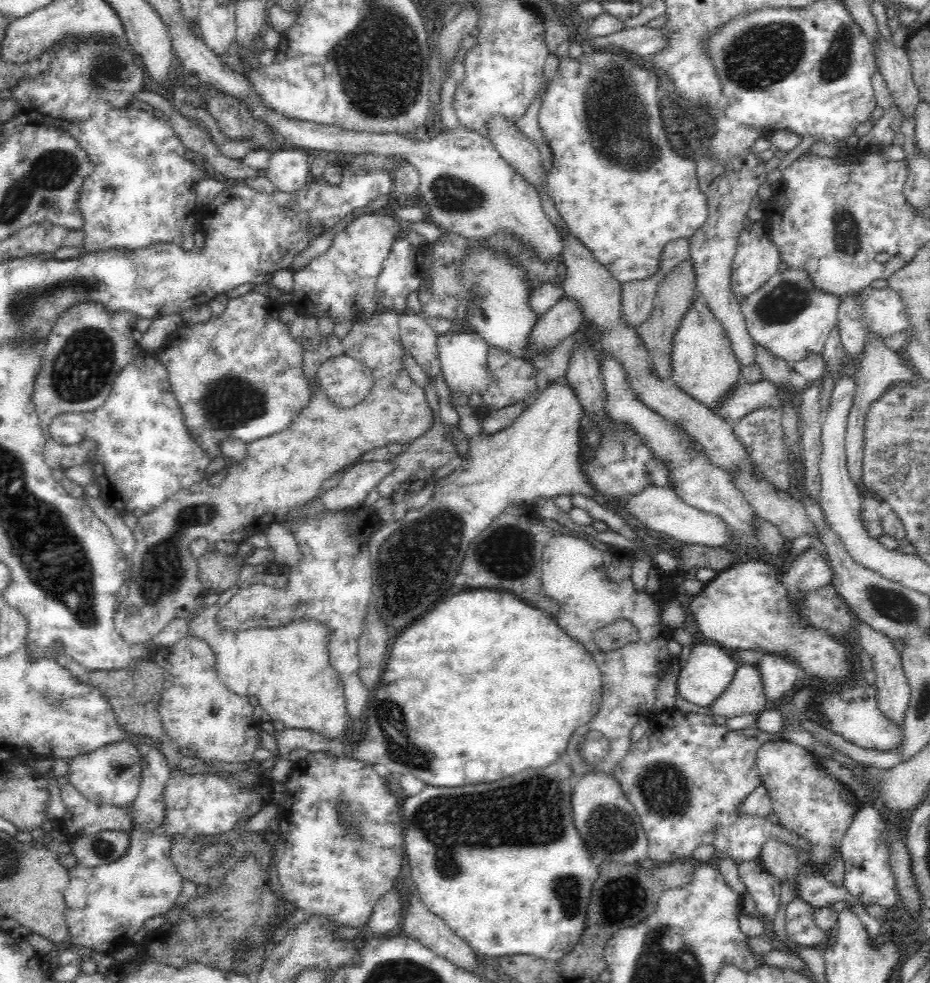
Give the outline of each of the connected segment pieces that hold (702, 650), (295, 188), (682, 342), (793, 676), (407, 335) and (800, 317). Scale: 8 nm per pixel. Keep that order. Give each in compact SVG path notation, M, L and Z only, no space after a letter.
M698 643L692 646L689 659L681 666L677 693L696 706L710 706L730 687L736 669L736 662L721 645Z
M289 146L272 152L267 168L267 177L278 191L295 195L310 179L310 159L305 151Z
M695 296L692 306L684 312L680 326L672 334L671 378L682 392L690 395L708 408L716 408L718 400L726 396L736 380L741 367L732 351L730 339L722 323L714 316L706 302Z
M760 652L758 672L762 679L762 686L769 705L781 702L794 688L794 682L803 670L791 658L774 654L773 652Z
M416 312L400 313L399 334L406 351L420 365L428 378L435 379L441 374L437 333L428 325L427 318Z
M787 269L772 276L756 294L748 296L741 302L741 314L744 315L745 325L756 346L767 349L769 354L780 358L788 364L804 360L810 356L822 354L826 339L835 328L836 312L840 299L817 290L809 275L802 269Z

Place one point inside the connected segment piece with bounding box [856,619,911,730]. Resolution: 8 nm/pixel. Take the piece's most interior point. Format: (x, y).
(893, 691)

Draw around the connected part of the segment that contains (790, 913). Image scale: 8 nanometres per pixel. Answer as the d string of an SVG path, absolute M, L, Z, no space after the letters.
M796 896L785 909L785 936L796 946L816 947L825 939L813 917L814 907Z

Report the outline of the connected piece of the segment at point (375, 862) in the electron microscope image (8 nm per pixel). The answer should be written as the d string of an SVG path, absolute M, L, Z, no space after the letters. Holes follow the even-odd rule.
M323 752L303 753L294 761L292 774L285 785L281 806L282 818L288 823L288 832L281 834L275 866L282 884L283 895L290 905L306 911L307 916L322 915L344 927L361 928L368 922L376 903L390 892L399 877L404 875L404 839L398 798L388 789L387 779L374 771L372 764L345 756L328 758ZM338 802L345 802L351 814L360 823L360 836L349 834L341 824Z

